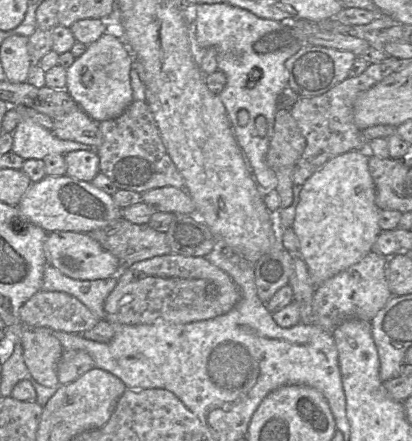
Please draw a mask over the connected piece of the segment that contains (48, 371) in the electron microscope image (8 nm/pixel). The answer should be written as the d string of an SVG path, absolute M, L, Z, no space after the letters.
M22 324L19 341L23 347L24 362L32 378L43 386L53 387L59 383L57 366L64 349L56 337L34 331L34 328L37 327Z

